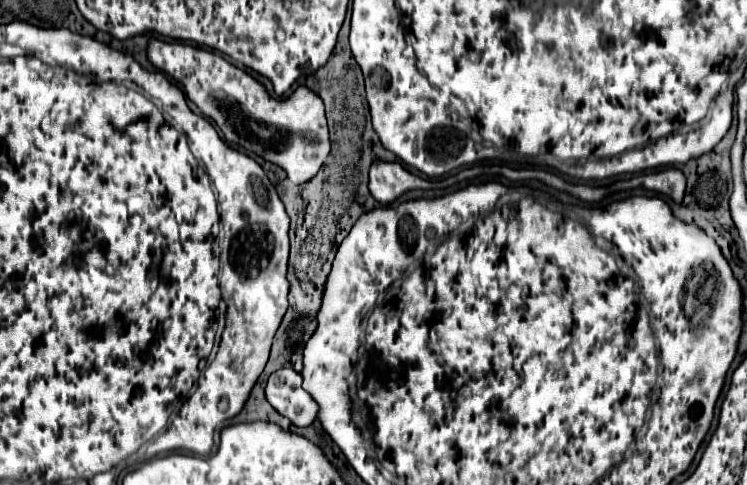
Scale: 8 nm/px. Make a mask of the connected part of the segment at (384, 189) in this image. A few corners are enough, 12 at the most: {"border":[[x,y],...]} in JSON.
{"border":[[374,160],[370,192],[388,204],[424,188],[400,162]]}

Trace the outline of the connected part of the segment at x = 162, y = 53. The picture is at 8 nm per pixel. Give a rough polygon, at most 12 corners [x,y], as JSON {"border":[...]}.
{"border":[[150,38],[148,60],[224,138],[312,180],[322,98],[288,98],[212,50]]}

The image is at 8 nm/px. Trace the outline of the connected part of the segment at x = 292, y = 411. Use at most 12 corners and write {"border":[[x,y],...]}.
{"border":[[292,368],[270,374],[266,400],[296,426],[318,418],[318,404]]}

